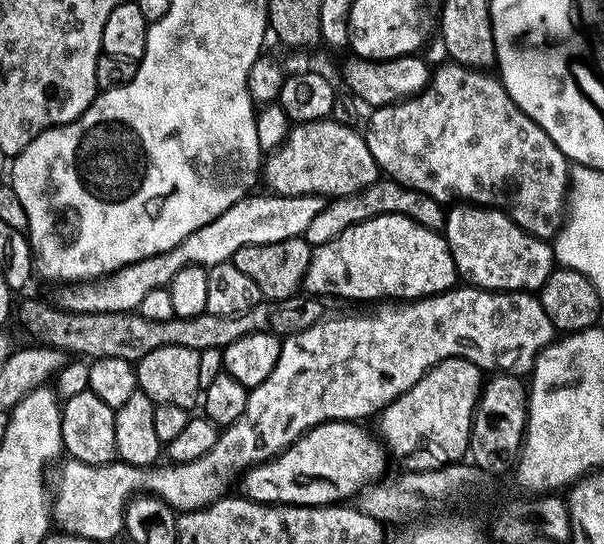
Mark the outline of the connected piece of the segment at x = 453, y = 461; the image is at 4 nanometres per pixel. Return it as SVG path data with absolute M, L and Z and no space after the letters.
M449 357L436 363L404 395L386 406L377 418L377 436L387 454L411 473L456 465L467 456L474 410L482 396L483 370L463 357Z

